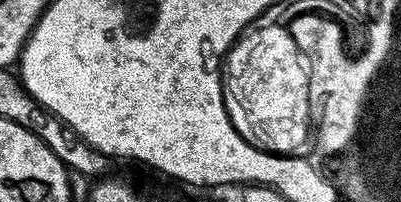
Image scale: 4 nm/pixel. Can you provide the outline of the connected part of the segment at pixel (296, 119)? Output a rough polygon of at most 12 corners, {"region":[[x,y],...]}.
{"region":[[284,24],[245,31],[222,64],[249,148],[308,140],[311,70]]}

